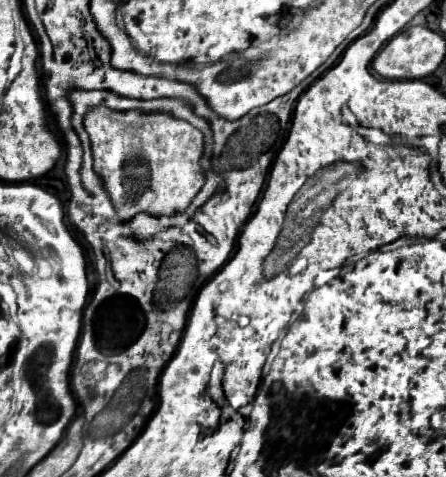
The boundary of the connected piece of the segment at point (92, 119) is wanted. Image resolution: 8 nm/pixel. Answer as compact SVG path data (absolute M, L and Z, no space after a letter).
M93 108L85 116L85 128L91 138L95 172L103 178L121 220L129 220L137 212L149 212L155 216L181 212L189 206L206 180L200 167L203 134L185 120L175 120L169 114Z

